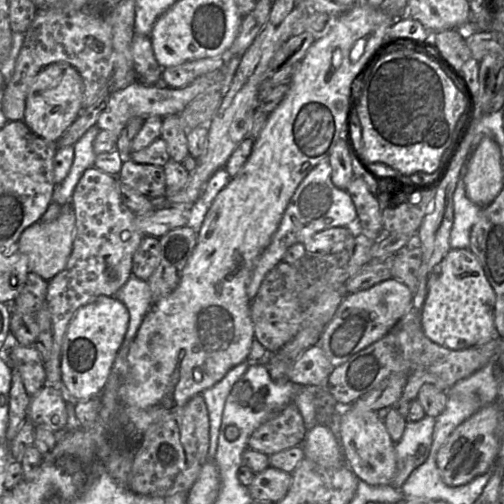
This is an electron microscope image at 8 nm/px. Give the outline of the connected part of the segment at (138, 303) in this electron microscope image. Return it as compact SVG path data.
M132 274L113 297L121 301L129 311L129 323L123 341L129 341L130 345L143 318L154 303L152 292L147 281Z

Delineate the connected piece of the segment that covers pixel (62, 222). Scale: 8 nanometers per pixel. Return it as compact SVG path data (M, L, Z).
M71 204L62 206L59 216L49 222L36 222L27 227L17 241L20 252L28 258L29 272L50 280L66 265L72 252L75 238L75 214Z

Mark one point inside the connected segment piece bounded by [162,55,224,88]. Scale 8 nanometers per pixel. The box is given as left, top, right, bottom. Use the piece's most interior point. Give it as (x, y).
(181, 75)

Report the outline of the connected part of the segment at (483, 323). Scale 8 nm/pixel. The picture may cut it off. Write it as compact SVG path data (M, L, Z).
M469 248L451 249L428 279L427 296L420 311L424 334L434 343L452 350L461 350L489 342L497 336L494 321L496 295L484 270Z

